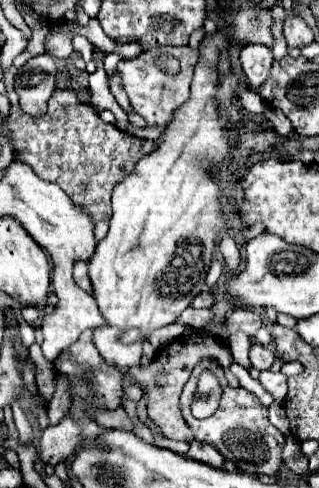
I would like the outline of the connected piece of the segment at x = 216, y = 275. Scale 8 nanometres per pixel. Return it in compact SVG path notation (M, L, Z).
M214 260L212 266L210 266L210 270L208 270L208 276L206 276L206 286L208 286L210 290L214 290L214 286L216 286L216 282L220 280L222 272L224 272L224 264L218 262L218 260Z

